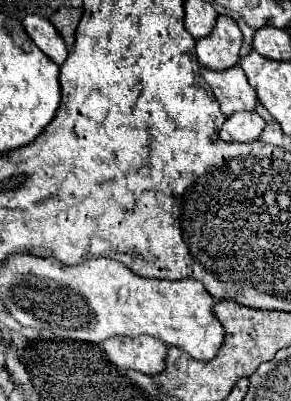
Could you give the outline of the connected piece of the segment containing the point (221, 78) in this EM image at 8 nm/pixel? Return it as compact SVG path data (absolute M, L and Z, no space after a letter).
M239 65L227 69L225 73L213 73L211 69L201 69L201 75L211 85L223 115L231 115L235 111L251 111L259 103L255 89L249 85Z

